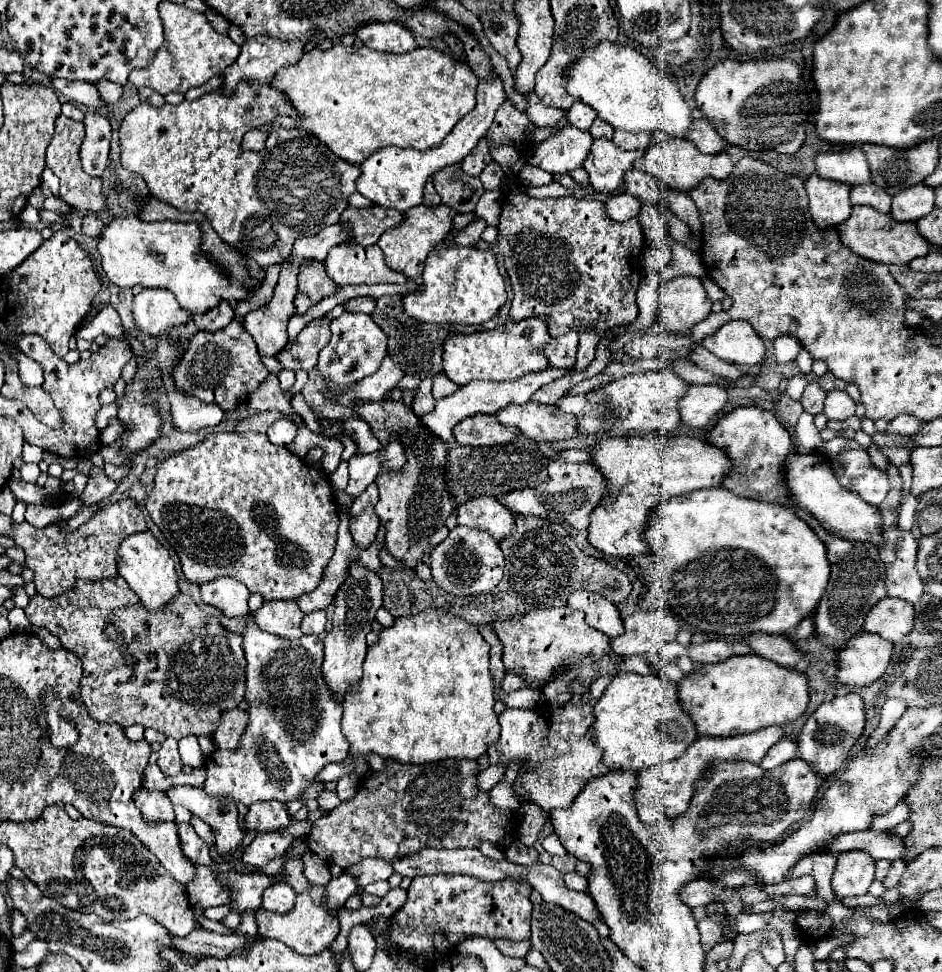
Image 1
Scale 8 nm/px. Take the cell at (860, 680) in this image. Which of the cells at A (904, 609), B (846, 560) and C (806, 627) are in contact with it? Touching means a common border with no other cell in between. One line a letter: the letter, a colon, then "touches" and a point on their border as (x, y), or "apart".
A: touches (879, 635)
B: touches (850, 636)
C: apart

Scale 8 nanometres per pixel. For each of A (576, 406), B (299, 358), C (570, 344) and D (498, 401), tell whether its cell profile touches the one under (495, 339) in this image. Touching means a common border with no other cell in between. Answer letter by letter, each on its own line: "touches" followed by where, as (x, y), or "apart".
A: apart
B: apart
C: touches (545, 354)
D: touches (502, 381)

